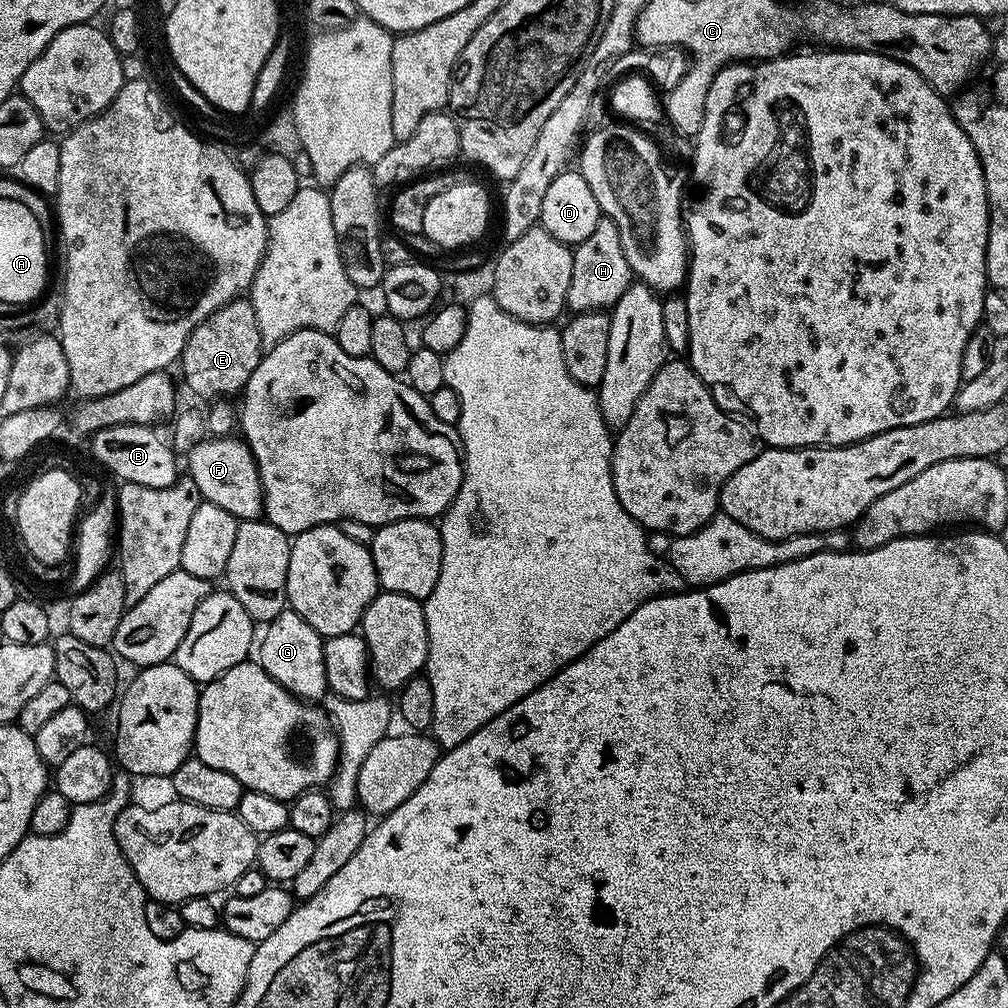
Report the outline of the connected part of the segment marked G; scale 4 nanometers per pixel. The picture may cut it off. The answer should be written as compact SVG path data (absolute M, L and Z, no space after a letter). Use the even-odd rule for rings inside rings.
M285 610L278 614L278 618L267 621L264 637L259 637L258 652L260 657L258 663L261 668L274 678L287 692L305 701L319 701L323 692L329 691L328 679L326 678L326 666L324 665L324 641L325 637L320 636L297 612Z

